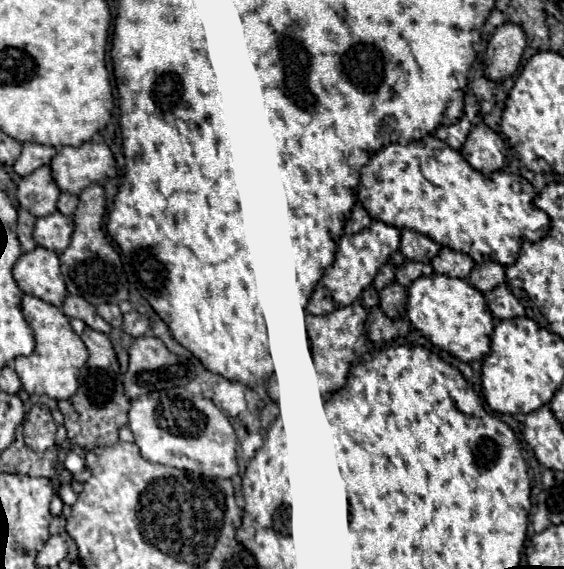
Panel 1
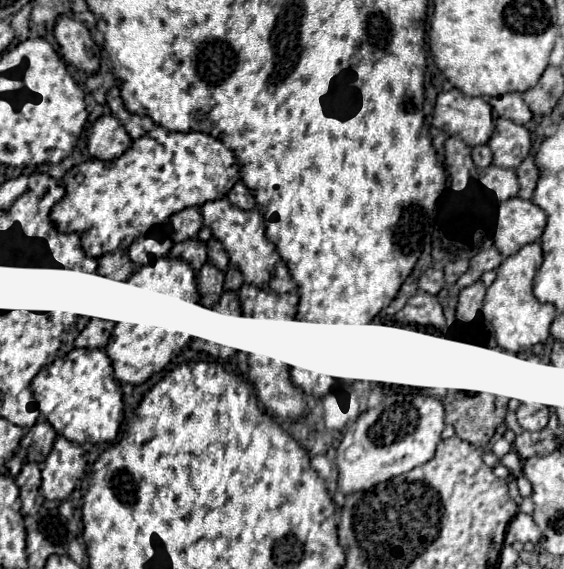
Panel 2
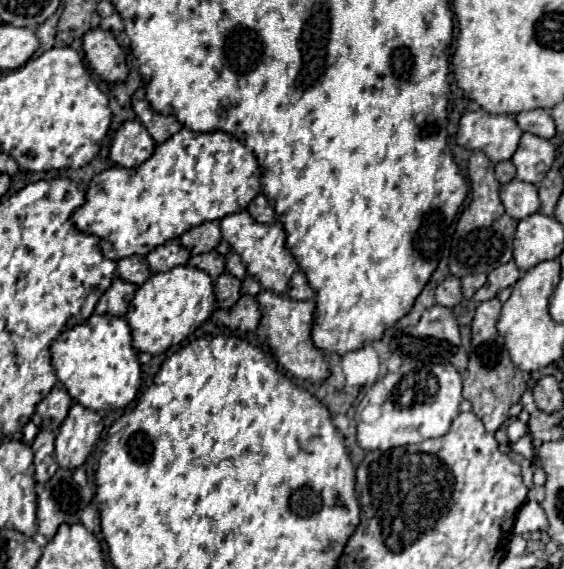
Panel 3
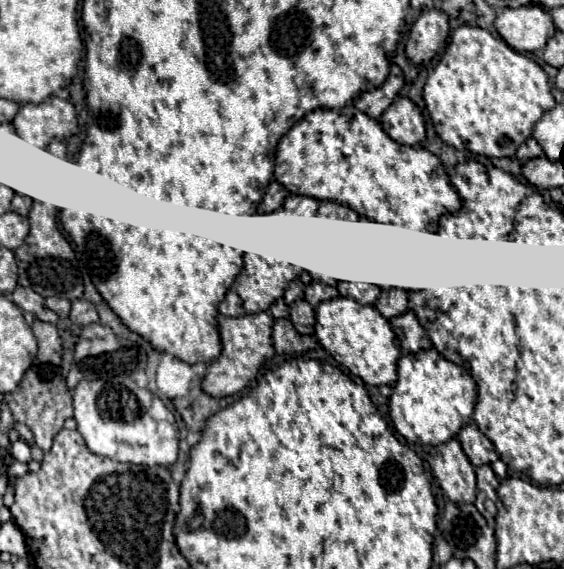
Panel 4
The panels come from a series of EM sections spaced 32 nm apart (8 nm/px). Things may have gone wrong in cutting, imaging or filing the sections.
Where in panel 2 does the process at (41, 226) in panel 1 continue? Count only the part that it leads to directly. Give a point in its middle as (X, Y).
(498, 185)

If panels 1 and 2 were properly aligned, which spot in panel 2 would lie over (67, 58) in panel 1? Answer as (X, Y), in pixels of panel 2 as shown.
(470, 6)

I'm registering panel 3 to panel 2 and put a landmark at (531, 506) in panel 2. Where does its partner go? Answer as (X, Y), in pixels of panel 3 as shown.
(543, 494)

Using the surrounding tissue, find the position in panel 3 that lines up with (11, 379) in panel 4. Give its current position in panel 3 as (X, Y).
(523, 360)

